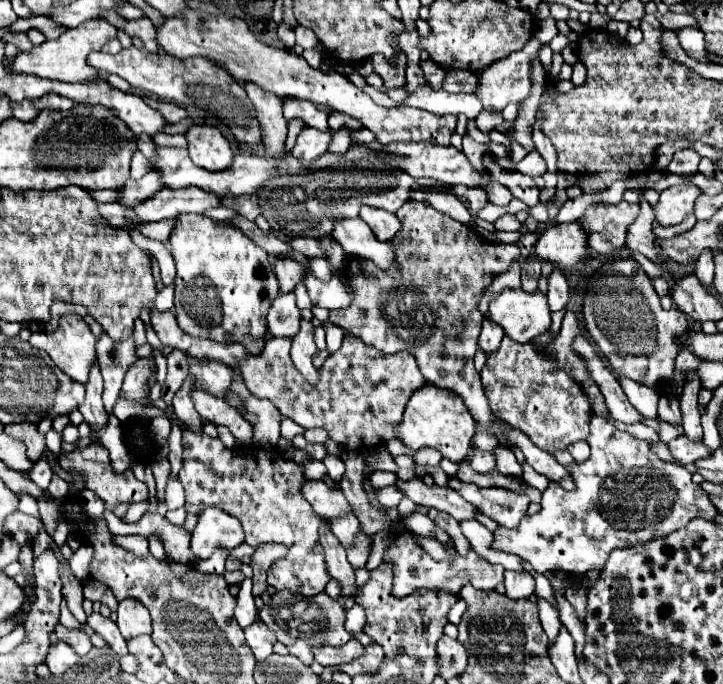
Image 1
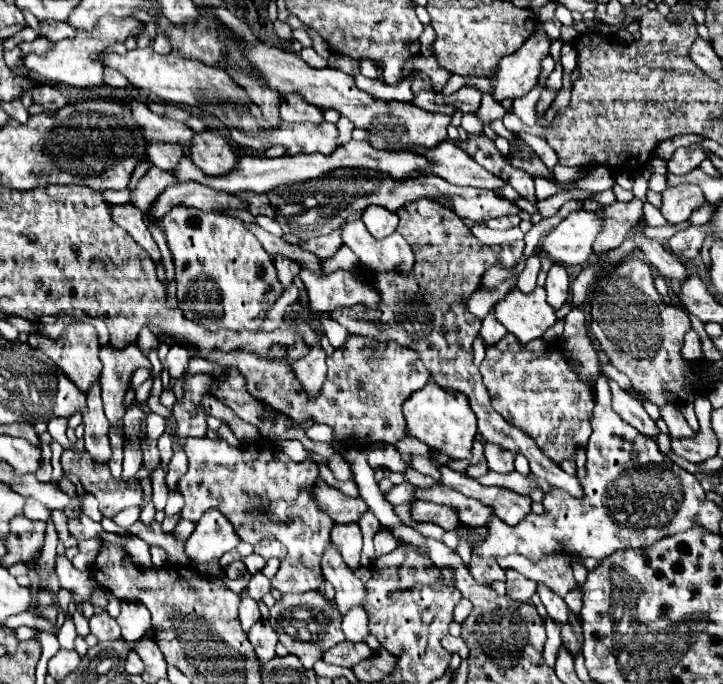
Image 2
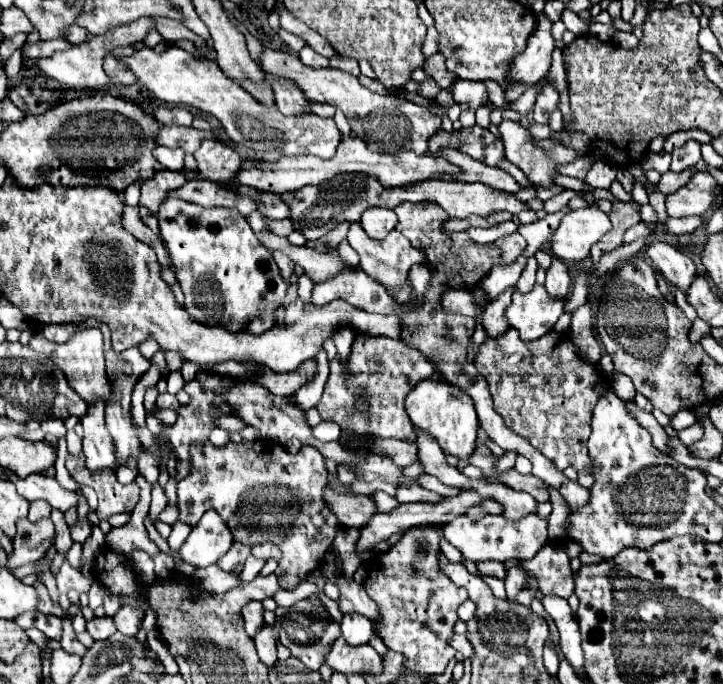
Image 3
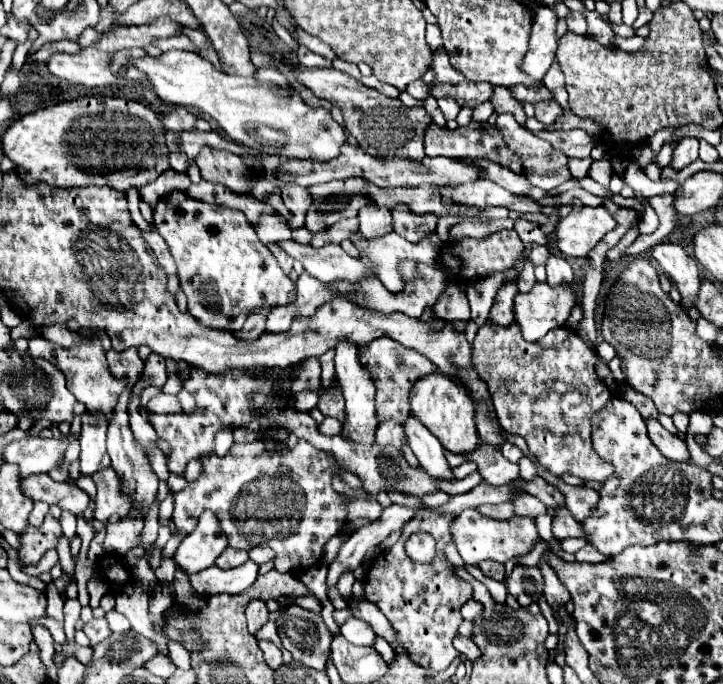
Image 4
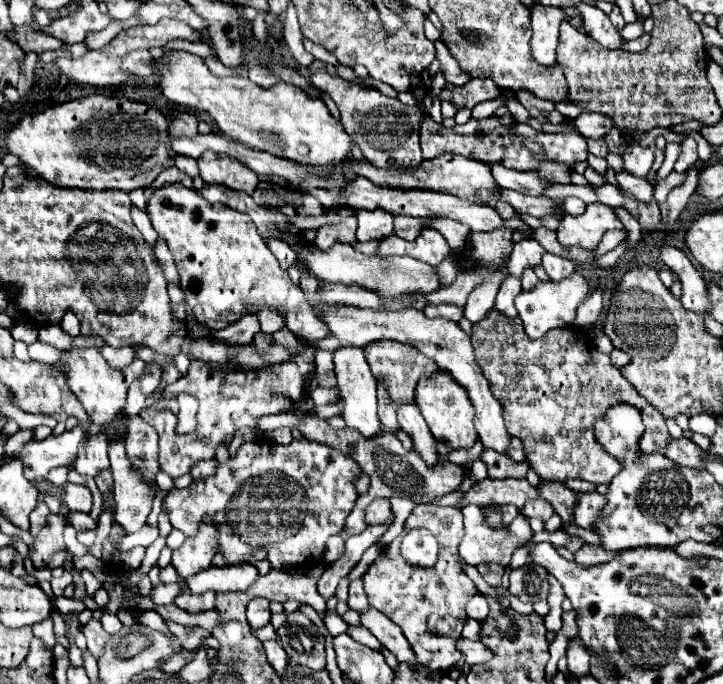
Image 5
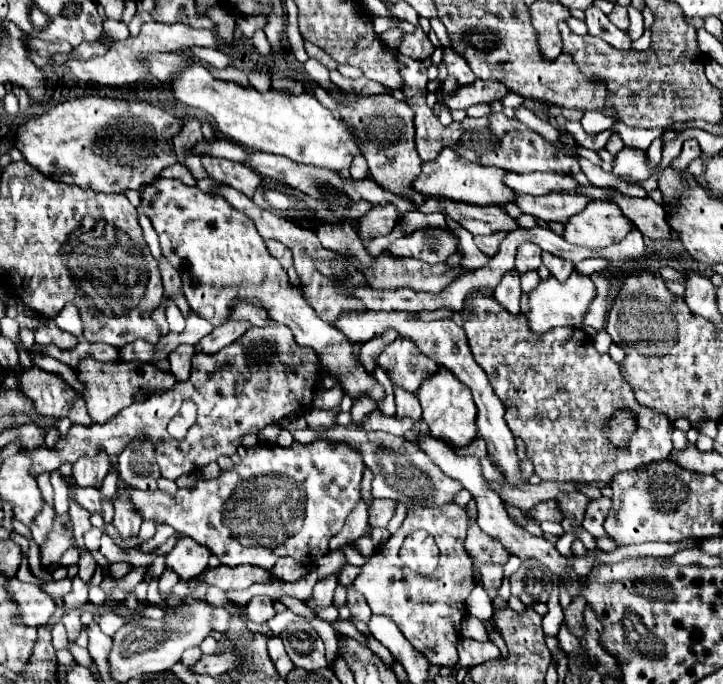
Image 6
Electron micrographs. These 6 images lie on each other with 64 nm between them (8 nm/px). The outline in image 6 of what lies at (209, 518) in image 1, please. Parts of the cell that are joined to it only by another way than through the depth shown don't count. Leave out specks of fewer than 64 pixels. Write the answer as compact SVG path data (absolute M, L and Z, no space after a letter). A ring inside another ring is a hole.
M180 538L172 552L168 552L164 558L166 566L174 570L180 576L180 580L188 580L206 570L210 554L212 552L206 546L196 544L192 538Z

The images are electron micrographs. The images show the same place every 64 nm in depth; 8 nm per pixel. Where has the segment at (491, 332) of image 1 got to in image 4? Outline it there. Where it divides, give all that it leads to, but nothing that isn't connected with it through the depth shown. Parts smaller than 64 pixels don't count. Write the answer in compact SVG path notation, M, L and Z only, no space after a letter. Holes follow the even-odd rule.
M514 280L506 282L506 284L498 290L498 294L496 294L494 306L492 306L488 318L490 318L492 322L500 324L500 326L512 324L512 322L514 322L514 316L516 316L516 314L514 314L514 304L512 304L512 300L514 300L516 294L518 294L518 284L516 284Z

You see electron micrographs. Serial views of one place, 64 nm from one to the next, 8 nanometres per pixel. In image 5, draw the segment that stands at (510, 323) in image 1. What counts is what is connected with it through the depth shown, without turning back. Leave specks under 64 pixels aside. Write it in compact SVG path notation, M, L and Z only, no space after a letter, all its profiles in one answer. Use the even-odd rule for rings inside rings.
M574 270L570 274L570 278L566 278L566 280L560 280L560 282L546 280L546 282L536 284L536 288L532 288L530 292L520 292L520 296L516 298L516 308L518 308L520 320L524 322L526 334L530 338L540 338L552 328L572 326L572 322L576 318L576 308L588 298L590 292L592 292L590 282L578 270Z

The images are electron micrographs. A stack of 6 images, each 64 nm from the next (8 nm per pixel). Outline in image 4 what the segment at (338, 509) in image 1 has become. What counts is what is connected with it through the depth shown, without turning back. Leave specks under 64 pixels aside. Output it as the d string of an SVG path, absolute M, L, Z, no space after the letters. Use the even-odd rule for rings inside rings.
M352 498L348 504L348 520L354 522L356 526L366 526L372 524L380 518L382 506L376 500L366 500L366 498Z

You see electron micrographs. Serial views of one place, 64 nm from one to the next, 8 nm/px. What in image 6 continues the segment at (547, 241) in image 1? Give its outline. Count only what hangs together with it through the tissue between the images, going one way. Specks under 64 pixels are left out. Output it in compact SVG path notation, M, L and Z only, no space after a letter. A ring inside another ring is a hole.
M594 200L580 214L570 216L564 226L564 238L570 244L600 250L618 244L632 228L634 224L622 214L618 204Z

